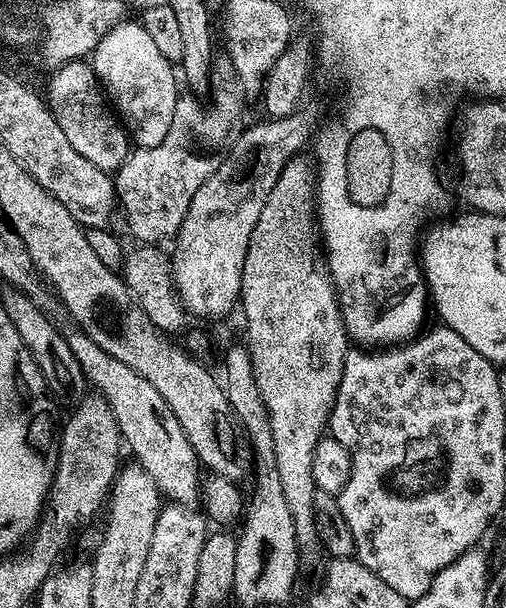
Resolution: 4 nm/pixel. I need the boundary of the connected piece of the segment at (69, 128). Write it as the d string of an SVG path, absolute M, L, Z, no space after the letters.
M76 59L60 65L50 76L45 102L57 119L57 127L65 131L65 139L69 139L73 151L77 151L81 159L89 159L95 167L108 171L118 169L129 152L129 134L120 118L109 108L94 68L86 60Z

